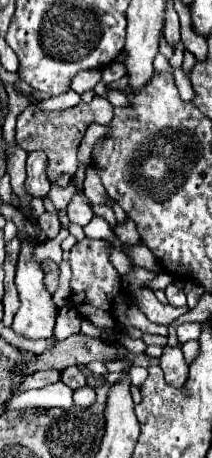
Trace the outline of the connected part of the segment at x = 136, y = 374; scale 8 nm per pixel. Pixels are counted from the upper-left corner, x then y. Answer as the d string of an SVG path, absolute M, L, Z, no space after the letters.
M131 366L129 369L132 385L142 386L148 377L148 370L140 366Z

